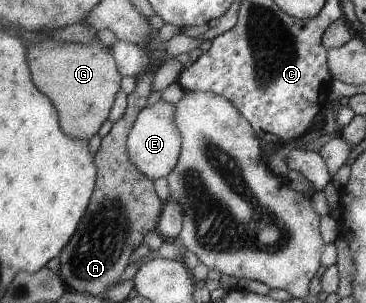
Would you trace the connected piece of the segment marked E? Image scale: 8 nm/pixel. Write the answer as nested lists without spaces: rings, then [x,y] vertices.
[[[159,100],[140,112],[135,127],[128,137],[128,153],[140,172],[154,180],[167,177],[176,168],[177,157],[183,147],[183,135],[177,131],[176,106],[173,103]]]

